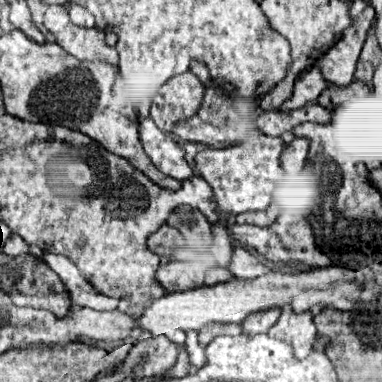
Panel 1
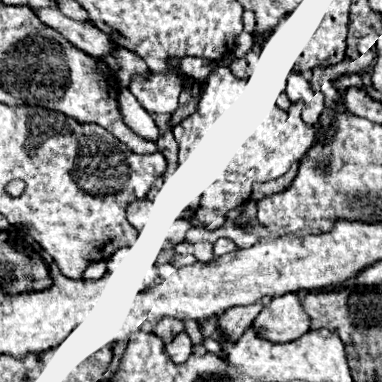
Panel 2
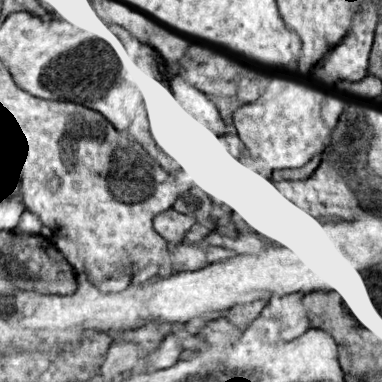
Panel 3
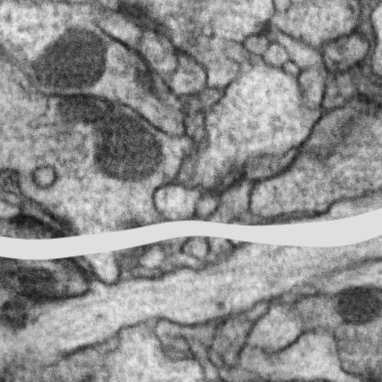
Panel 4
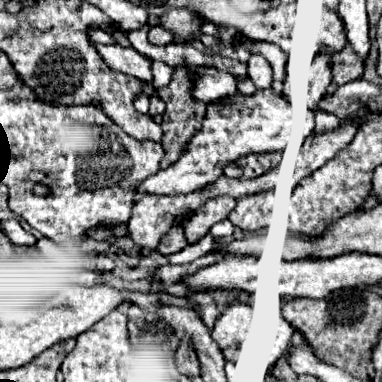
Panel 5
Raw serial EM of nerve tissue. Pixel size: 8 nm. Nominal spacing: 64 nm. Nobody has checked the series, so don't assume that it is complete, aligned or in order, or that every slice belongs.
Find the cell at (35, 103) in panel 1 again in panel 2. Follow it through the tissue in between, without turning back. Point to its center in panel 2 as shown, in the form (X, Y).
(9, 51)

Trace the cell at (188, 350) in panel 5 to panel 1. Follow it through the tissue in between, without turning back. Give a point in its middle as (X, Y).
(256, 324)

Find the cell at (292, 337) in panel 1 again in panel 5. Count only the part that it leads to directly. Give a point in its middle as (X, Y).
(240, 331)

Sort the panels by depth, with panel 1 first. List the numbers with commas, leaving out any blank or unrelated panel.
1, 3, 2, 4, 5

